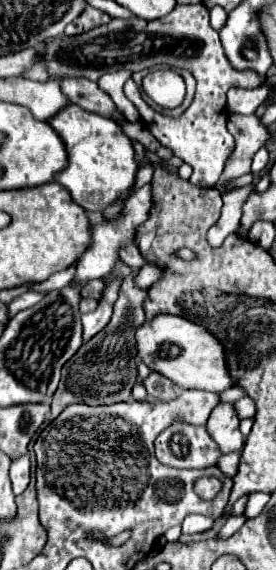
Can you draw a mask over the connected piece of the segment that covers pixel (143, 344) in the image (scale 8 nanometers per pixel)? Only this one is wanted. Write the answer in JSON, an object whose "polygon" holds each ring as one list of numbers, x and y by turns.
{"polygon":[[156,315,138,329,136,341,140,359,152,371,162,373,180,389,204,389,220,393,234,385,226,365,224,345,202,325,178,315]]}

